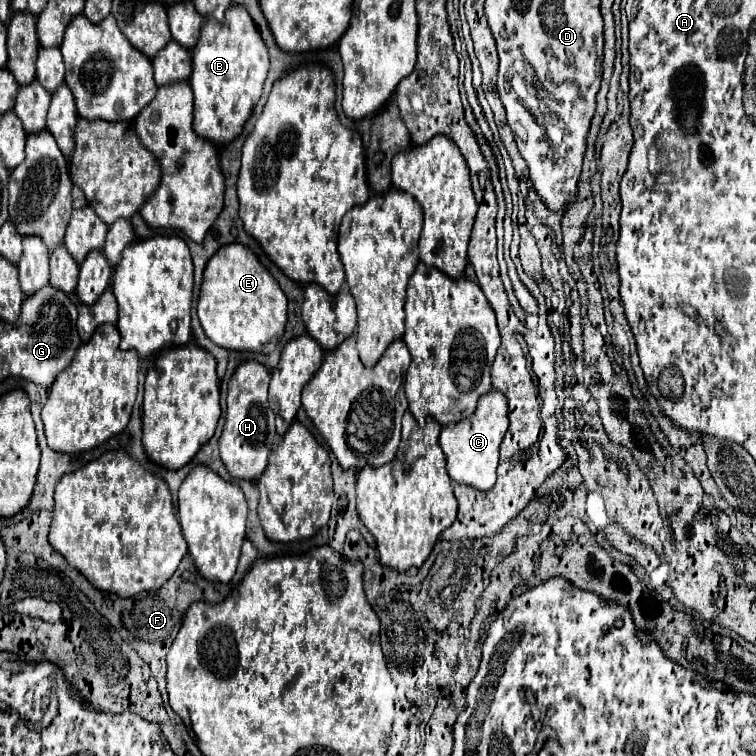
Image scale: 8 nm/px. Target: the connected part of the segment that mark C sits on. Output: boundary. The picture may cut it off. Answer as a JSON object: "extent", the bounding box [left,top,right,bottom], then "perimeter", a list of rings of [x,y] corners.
{"extent":[439,390,509,490],"perimeter":[[[491,390],[489,394],[481,396],[477,410],[473,412],[473,416],[457,422],[457,424],[447,424],[441,430],[439,436],[439,444],[445,452],[447,458],[447,472],[451,476],[451,480],[459,482],[459,484],[467,484],[473,486],[477,490],[489,490],[495,484],[495,470],[497,470],[497,462],[499,462],[499,444],[509,428],[509,404],[503,392]]]}

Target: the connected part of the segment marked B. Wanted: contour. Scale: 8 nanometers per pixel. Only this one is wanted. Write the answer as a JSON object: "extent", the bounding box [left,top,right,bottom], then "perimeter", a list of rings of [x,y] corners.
{"extent":[189,4,269,146],"perimeter":[[[233,4],[233,6],[229,6],[229,12],[225,12],[225,18],[221,22],[219,20],[205,20],[205,24],[201,28],[201,38],[199,38],[197,46],[191,50],[191,54],[193,54],[193,74],[189,78],[189,86],[195,96],[193,130],[203,140],[211,140],[217,146],[229,144],[233,138],[237,138],[241,134],[247,118],[253,112],[253,106],[261,98],[263,82],[269,72],[267,48],[257,32],[257,26],[253,24],[249,12],[245,12],[245,8],[239,8]]]}

